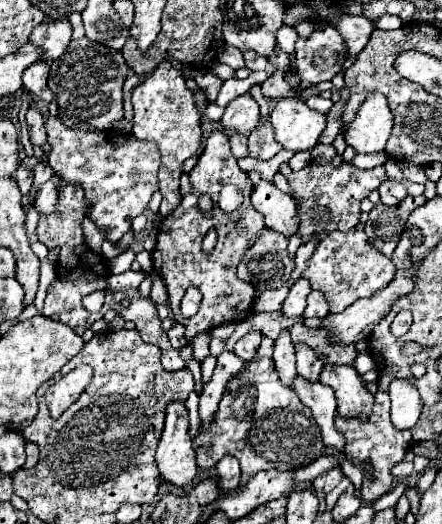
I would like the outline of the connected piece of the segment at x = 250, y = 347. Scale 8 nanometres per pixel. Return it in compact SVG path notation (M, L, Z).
M250 331L246 333L240 341L236 341L234 345L234 353L242 359L242 361L250 361L256 355L256 349L262 341L262 333L260 331Z

